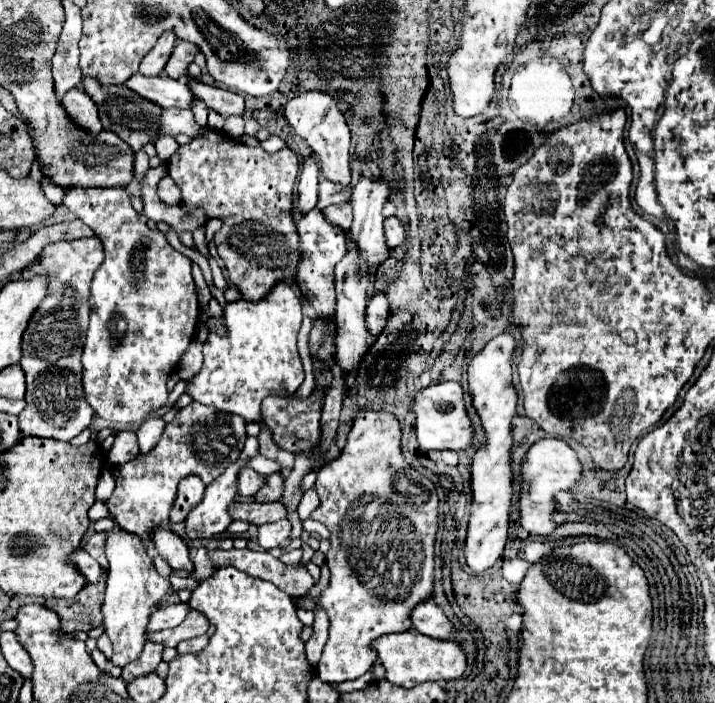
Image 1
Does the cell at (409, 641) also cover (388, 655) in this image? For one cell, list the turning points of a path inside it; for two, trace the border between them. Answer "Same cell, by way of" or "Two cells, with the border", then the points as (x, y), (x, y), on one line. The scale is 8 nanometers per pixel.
Same cell, by way of (397, 645)

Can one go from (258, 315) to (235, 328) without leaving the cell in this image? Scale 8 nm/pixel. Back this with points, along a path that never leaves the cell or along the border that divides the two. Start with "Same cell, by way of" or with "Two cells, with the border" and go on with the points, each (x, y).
Same cell, by way of (246, 319)

